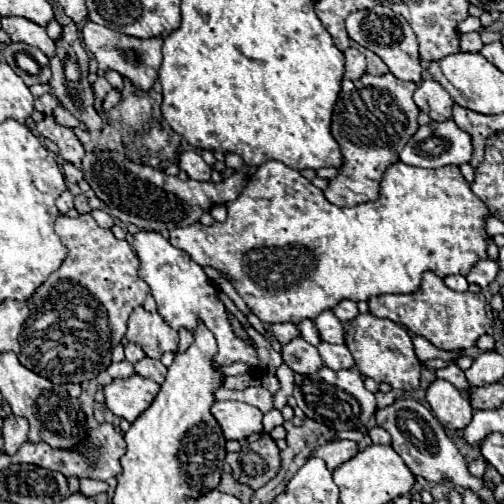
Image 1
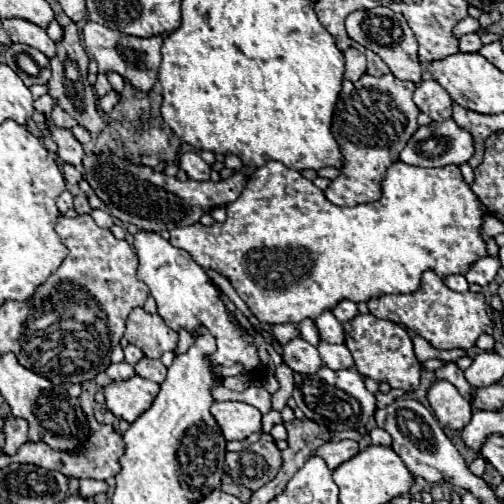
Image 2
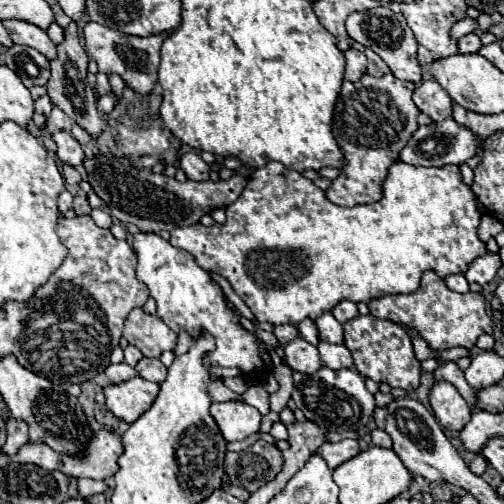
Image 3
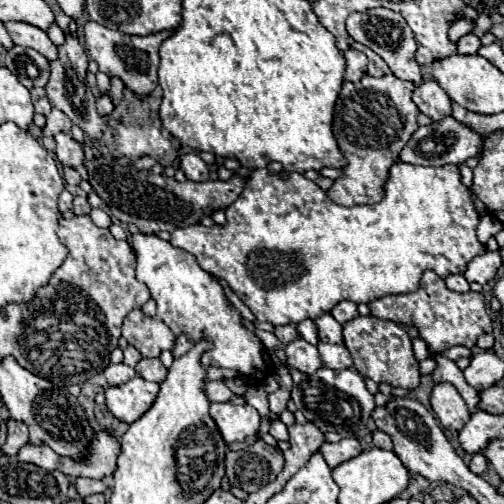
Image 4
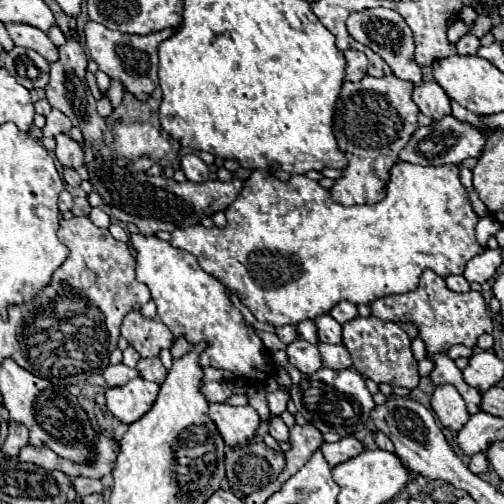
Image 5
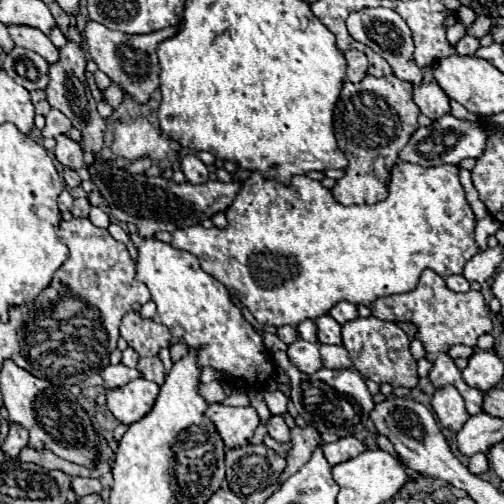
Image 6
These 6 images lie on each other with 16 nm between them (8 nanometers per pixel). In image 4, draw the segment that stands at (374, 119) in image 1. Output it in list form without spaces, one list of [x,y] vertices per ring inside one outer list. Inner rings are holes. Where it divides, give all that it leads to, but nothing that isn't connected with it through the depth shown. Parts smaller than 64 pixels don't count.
[[[394,74],[382,78],[362,76],[358,82],[344,82],[342,92],[334,110],[334,138],[348,160],[342,168],[340,178],[328,190],[328,198],[340,206],[374,204],[384,196],[384,182],[388,170],[398,162],[400,150],[406,146],[410,136],[418,130],[418,106],[412,102],[414,84],[398,80]]]

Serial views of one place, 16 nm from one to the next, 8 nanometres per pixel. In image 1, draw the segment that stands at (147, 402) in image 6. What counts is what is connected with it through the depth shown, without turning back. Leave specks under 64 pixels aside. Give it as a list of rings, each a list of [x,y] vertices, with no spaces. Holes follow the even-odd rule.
[[[132,374],[130,378],[114,380],[104,386],[106,406],[120,418],[134,422],[156,398],[160,386],[154,380],[148,380],[140,374]]]

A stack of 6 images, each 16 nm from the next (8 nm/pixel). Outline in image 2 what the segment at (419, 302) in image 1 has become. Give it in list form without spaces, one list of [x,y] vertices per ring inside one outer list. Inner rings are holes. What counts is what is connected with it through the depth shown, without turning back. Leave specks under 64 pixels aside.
[[[424,272],[422,284],[412,294],[386,294],[368,300],[370,314],[376,318],[392,320],[408,330],[416,330],[426,338],[434,348],[452,350],[452,348],[472,348],[480,334],[492,334],[492,322],[486,314],[484,294],[474,292],[454,292],[450,290],[440,276],[434,272]]]

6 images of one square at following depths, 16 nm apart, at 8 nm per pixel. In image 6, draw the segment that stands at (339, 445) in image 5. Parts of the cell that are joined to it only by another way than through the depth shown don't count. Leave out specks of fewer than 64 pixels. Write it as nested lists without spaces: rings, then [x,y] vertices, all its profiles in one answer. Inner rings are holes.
[[[354,436],[340,438],[338,442],[332,442],[332,444],[322,444],[322,452],[324,452],[330,466],[346,462],[364,450],[366,450],[366,446],[360,440],[356,440]]]

